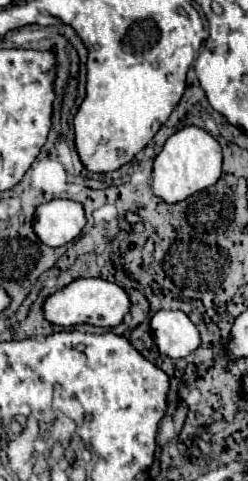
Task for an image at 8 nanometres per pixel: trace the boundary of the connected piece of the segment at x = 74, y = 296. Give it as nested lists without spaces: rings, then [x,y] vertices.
[[[76,279],[68,287],[50,295],[44,303],[46,319],[62,327],[72,327],[80,323],[88,323],[96,327],[116,327],[124,321],[128,313],[130,313],[128,293],[120,285],[104,279]]]

